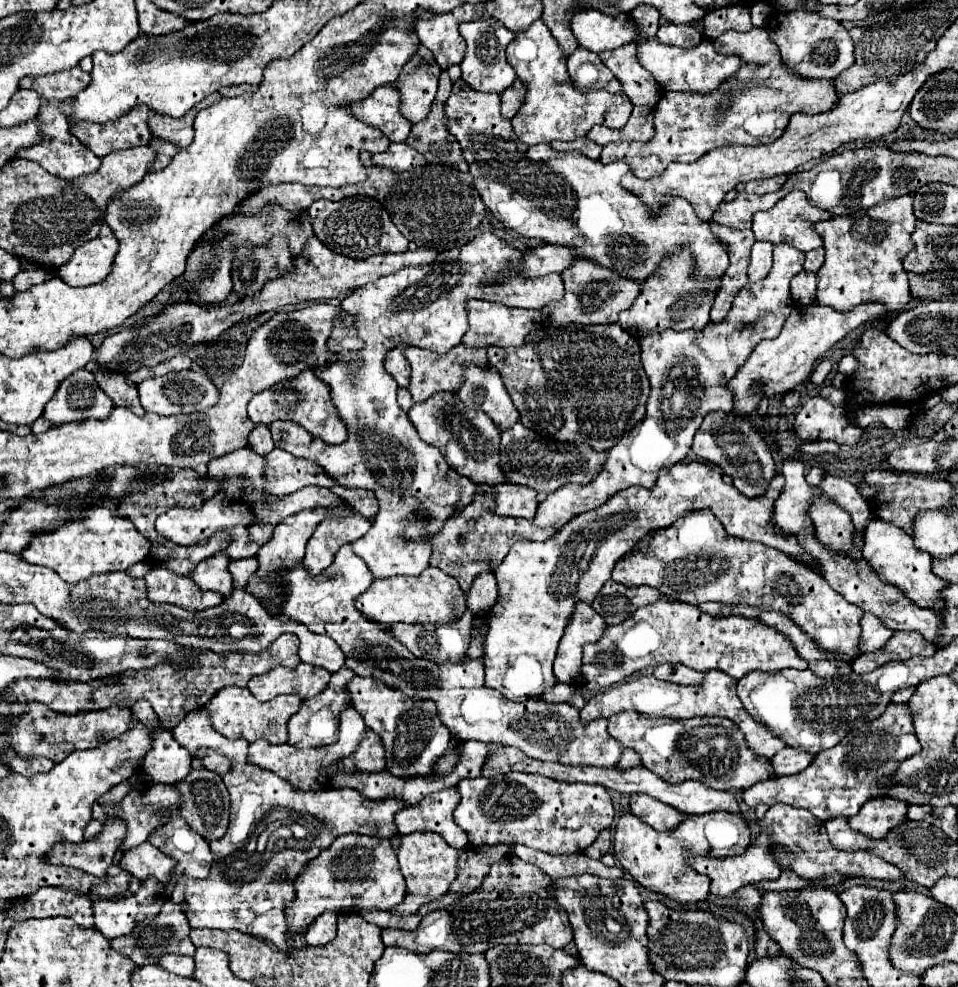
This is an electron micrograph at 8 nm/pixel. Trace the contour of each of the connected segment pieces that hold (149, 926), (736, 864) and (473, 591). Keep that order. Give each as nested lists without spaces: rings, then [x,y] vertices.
[[[166,900],[162,910],[152,916],[152,918],[146,918],[142,920],[134,930],[132,934],[128,936],[120,936],[116,940],[112,940],[112,946],[126,954],[130,960],[134,960],[138,966],[146,966],[146,964],[158,964],[160,962],[160,956],[164,954],[170,954],[170,952],[176,952],[176,954],[184,954],[184,956],[194,956],[194,950],[196,946],[192,944],[190,940],[190,926],[188,926],[188,920],[182,912],[182,908],[172,902],[172,900]]]
[[[760,834],[756,838],[754,844],[750,844],[750,848],[740,854],[740,856],[732,856],[732,858],[696,858],[692,862],[692,868],[696,868],[696,872],[706,874],[708,878],[712,878],[710,884],[710,892],[718,894],[718,896],[726,896],[736,892],[738,888],[752,884],[752,882],[760,882],[760,880],[778,880],[778,876],[782,874],[782,870],[778,868],[778,864],[772,860],[772,856],[768,854],[768,836]]]
[[[484,572],[480,576],[476,576],[472,588],[468,590],[468,608],[472,608],[472,612],[476,616],[486,616],[492,608],[492,604],[496,602],[498,596],[498,588],[496,588],[496,580],[492,572]]]

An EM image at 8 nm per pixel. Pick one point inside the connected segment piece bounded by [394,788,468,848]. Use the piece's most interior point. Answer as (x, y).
(434, 813)

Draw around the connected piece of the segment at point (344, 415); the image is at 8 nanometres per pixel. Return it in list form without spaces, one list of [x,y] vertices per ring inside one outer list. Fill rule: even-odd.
[[[482,232],[462,246],[440,252],[436,260],[426,266],[402,268],[396,274],[382,276],[372,284],[356,288],[356,292],[346,296],[340,304],[342,310],[356,314],[356,326],[334,326],[328,344],[332,352],[338,354],[338,360],[314,370],[320,380],[330,384],[338,414],[344,424],[350,426],[348,440],[338,446],[328,446],[298,424],[270,424],[275,447],[314,460],[342,486],[368,488],[376,494],[380,500],[380,514],[374,518],[372,528],[352,544],[354,552],[368,564],[376,578],[422,574],[422,570],[428,568],[432,548],[428,544],[404,544],[398,538],[400,532],[404,532],[408,516],[418,510],[422,518],[434,522],[428,526],[428,534],[434,534],[454,510],[472,502],[476,488],[474,482],[452,470],[436,448],[420,440],[414,424],[396,402],[398,384],[382,366],[384,354],[400,342],[428,348],[438,354],[448,352],[460,344],[468,330],[468,298],[540,310],[548,302],[564,296],[560,274],[526,278],[522,264],[524,260],[518,248],[490,232]]]

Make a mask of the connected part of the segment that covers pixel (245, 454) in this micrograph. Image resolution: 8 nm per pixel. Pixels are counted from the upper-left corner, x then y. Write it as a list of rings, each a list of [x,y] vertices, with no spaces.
[[[248,446],[212,460],[212,464],[208,464],[208,476],[220,486],[218,492],[200,508],[172,508],[160,514],[156,520],[156,532],[178,546],[194,546],[202,540],[208,540],[212,534],[228,532],[230,544],[224,548],[224,552],[230,556],[230,560],[256,556],[258,548],[272,538],[274,526],[280,524],[280,520],[294,516],[296,512],[306,508],[350,508],[348,502],[320,486],[308,486],[284,498],[268,494],[264,488],[264,456],[252,452]]]

